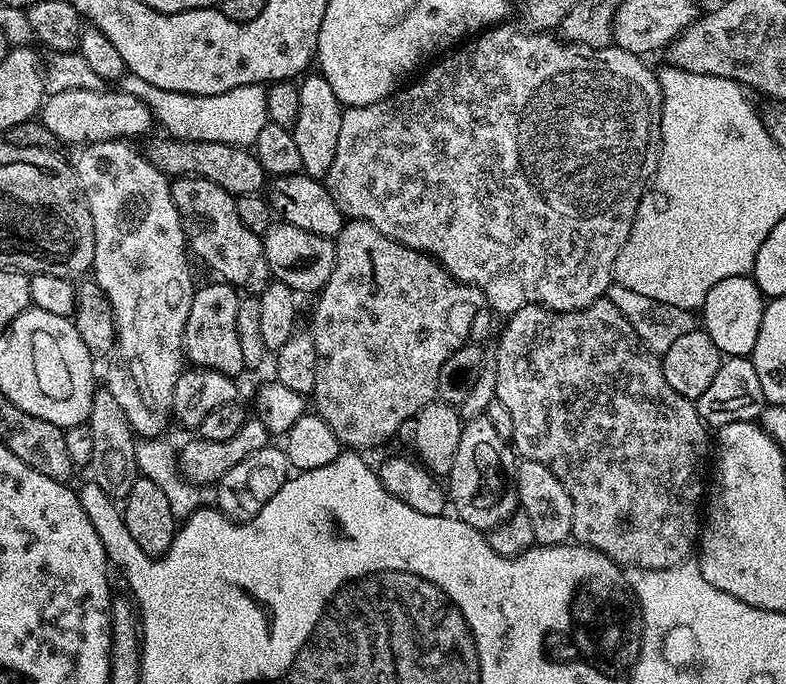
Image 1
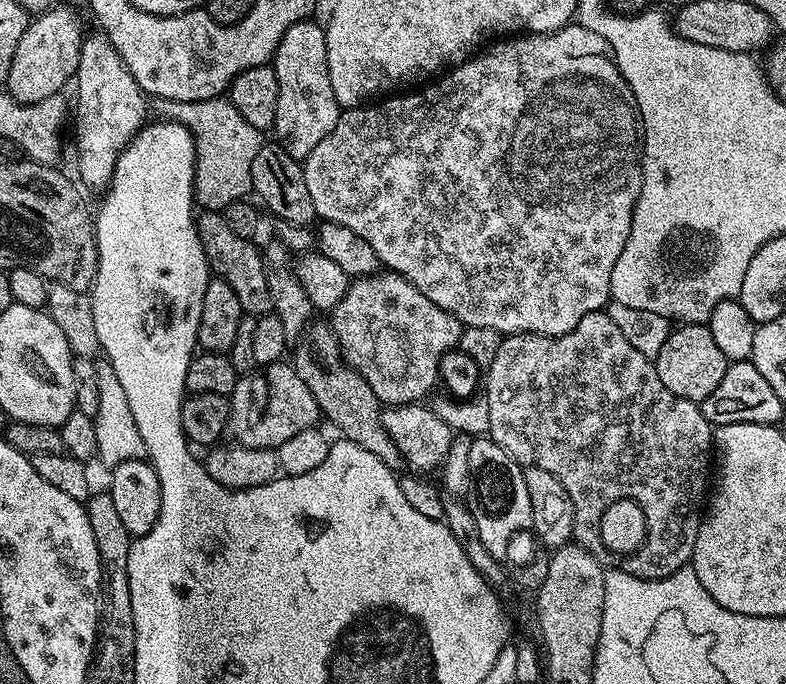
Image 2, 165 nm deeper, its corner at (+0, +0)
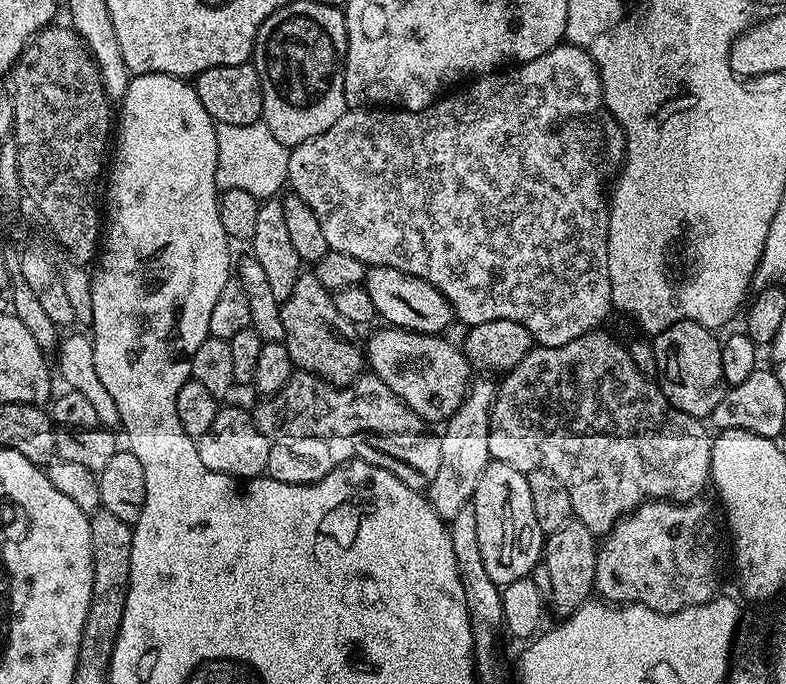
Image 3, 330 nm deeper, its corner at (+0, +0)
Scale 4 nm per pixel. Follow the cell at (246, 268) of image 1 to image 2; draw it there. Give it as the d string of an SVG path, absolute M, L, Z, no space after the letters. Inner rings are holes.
M207 210L199 213L196 221L198 238L202 242L202 250L208 259L208 267L219 279L234 290L234 295L240 303L241 313L250 316L266 316L272 312L270 302L270 286L266 284L266 266L264 253L259 247L255 248L252 240L242 238L226 226L226 218L219 212Z

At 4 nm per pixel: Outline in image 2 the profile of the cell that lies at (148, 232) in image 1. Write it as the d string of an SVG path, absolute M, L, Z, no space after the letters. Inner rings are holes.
M103 34L85 35L81 42L81 58L74 77L74 124L76 120L76 172L85 188L107 189L114 166L122 150L140 133L149 119L150 100L134 82L134 74L122 62L118 50Z

